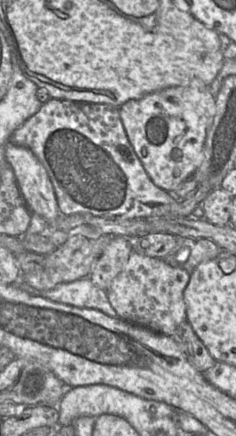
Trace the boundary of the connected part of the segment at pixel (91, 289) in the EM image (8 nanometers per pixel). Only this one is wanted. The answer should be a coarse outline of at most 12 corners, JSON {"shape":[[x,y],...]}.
{"shape":[[89,278],[38,290],[20,279],[33,296],[119,319],[107,291]]}

